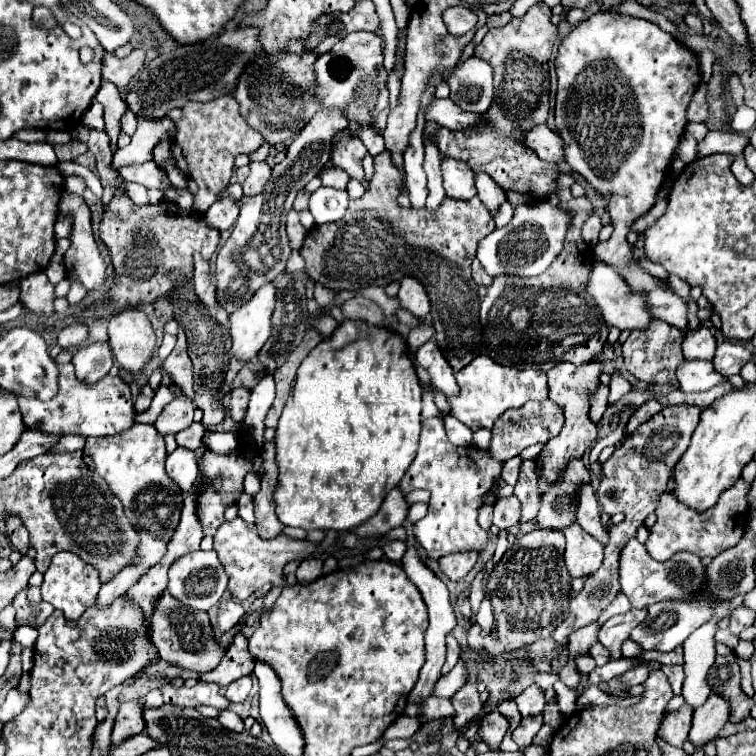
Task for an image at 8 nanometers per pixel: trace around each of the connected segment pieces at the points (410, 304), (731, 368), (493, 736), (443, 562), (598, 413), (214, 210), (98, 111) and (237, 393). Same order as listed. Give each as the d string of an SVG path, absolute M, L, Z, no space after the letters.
M406 277L400 281L400 303L404 309L408 309L414 317L418 319L424 319L428 313L430 313L430 301L428 301L428 295L424 291L424 287L412 279L412 277Z
M722 341L716 345L716 355L714 355L714 369L724 375L730 377L734 373L738 373L744 363L748 363L752 359L752 353L732 341Z
M492 711L484 717L480 725L480 735L496 751L508 729L510 729L510 721L500 711Z
M450 553L448 557L440 557L440 569L452 579L462 579L478 561L480 553Z
M600 385L600 387L596 389L596 395L594 395L592 401L590 401L590 405L592 405L592 409L590 409L590 419L592 419L594 423L598 423L605 413L609 393L610 387L608 387L608 385Z
M224 197L224 199L216 201L204 215L206 223L218 231L230 229L234 225L236 217L238 217L238 205L236 205L236 199L232 199L232 197Z
M93 100L91 105L84 113L84 119L82 119L86 125L92 125L96 129L104 129L104 107L100 105L96 100Z
M238 387L232 391L232 399L230 399L230 417L234 421L242 421L246 407L248 407L248 399L250 399L250 391L244 387Z

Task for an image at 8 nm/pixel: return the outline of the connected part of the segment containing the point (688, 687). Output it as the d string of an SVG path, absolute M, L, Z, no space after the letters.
M720 603L716 607L716 617L710 623L698 627L682 645L684 647L684 671L686 671L682 697L692 707L702 705L710 695L706 675L716 655L714 651L714 633L718 631L716 623L724 615L728 615L728 603Z

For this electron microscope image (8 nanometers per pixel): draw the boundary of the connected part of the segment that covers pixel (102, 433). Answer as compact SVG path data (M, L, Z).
M58 365L60 377L58 377L58 393L50 401L38 401L38 399L26 399L20 397L20 411L24 417L26 427L40 429L48 433L78 433L84 437L106 437L116 435L132 425L136 425L136 407L134 397L130 391L130 385L124 383L120 377L106 375L96 385L86 385L76 379L74 365Z

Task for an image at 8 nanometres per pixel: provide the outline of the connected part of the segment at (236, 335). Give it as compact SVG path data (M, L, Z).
M270 281L268 285L262 285L252 299L236 309L236 313L230 315L230 337L232 337L232 349L230 353L242 361L252 361L262 345L268 341L272 331L272 313L276 307L276 283Z

